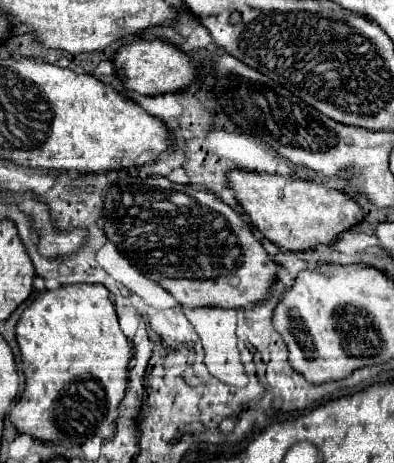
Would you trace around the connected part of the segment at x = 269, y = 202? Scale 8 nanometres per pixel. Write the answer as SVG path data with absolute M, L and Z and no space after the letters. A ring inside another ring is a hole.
M232 169L228 171L226 177L228 177L228 187L234 191L250 225L264 239L278 245L282 251L304 251L304 249L314 249L316 245L326 245L334 241L342 231L356 225L358 219L362 221L362 209L346 193L338 189L328 189L326 185L316 181L304 181L296 177L282 177L282 175L270 175L258 171L242 171L242 169Z

